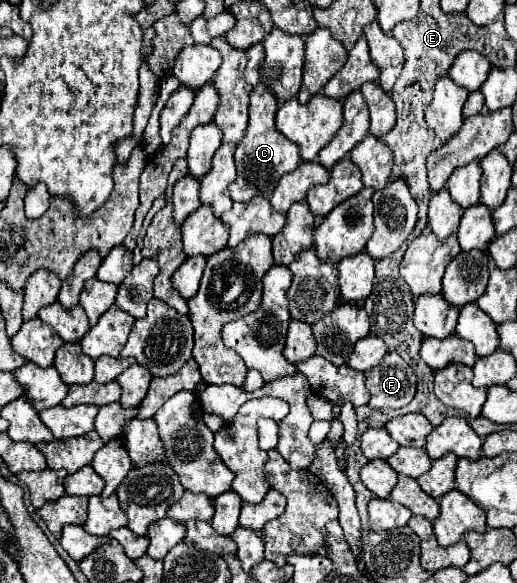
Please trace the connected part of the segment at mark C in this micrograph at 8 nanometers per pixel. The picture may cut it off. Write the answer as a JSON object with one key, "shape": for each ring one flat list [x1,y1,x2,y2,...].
{"shape":[[257,84,253,94,251,94,251,104,249,104,249,126,243,136,243,140,237,144,235,150,235,166,237,166,237,178,229,186,231,198,235,202,249,202,253,196,265,196,269,198,271,192,275,190,279,178,285,172,291,172,299,166,301,156,299,148,287,140,283,134,277,132,275,128,275,114,277,114,277,98,265,90,265,86]]}

